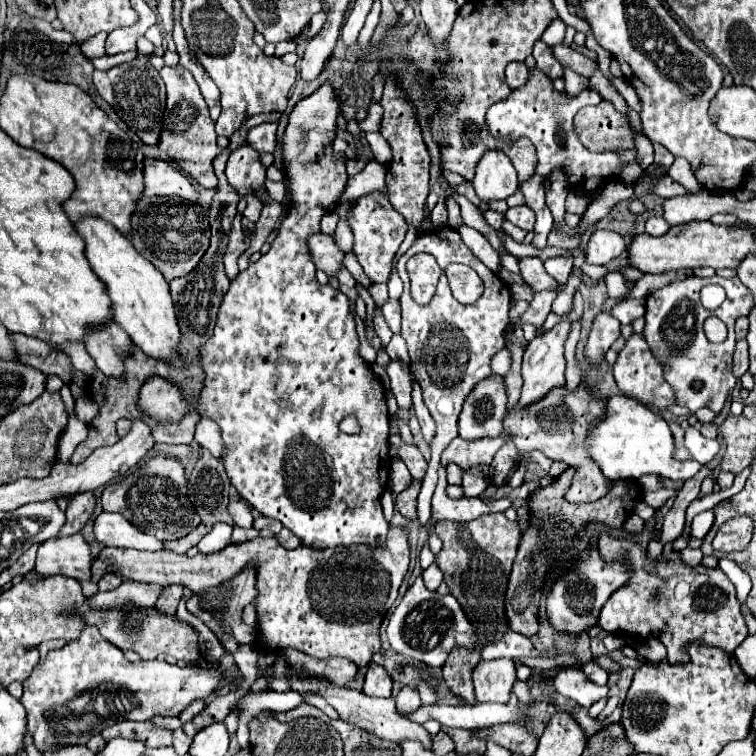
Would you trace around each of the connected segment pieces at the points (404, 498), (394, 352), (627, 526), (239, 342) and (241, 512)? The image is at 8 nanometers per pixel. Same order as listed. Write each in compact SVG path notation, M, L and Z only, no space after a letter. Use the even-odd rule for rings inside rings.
M411 481L411 487L405 489L403 493L397 495L395 499L395 505L399 509L399 513L407 519L407 521L417 521L417 507L415 507L415 499L417 499L417 493L419 493L421 485L417 481Z
M393 335L393 339L391 339L389 345L387 345L387 355L389 355L391 359L401 359L403 368L407 371L409 370L411 360L409 355L407 355L407 345L403 343L401 335Z
M631 515L631 517L623 523L623 531L635 533L635 535L643 533L643 527L645 527L645 521L643 521L641 517L637 517L637 515Z
M329 81L323 83L315 93L311 93L309 97L301 99L293 111L289 113L287 119L287 129L283 133L283 173L285 173L285 187L287 187L287 213L281 219L279 225L279 233L277 239L271 243L271 249L261 255L259 261L249 263L249 267L237 275L235 281L231 281L229 291L223 297L223 303L219 307L219 315L217 315L217 323L215 323L215 331L213 335L205 341L205 345L199 349L199 365L205 373L205 381L203 381L203 389L199 391L197 399L187 399L185 391L171 383L165 381L159 375L151 375L145 379L145 383L139 389L139 397L137 397L137 409L143 411L147 417L151 417L153 421L167 425L167 423L177 423L181 421L187 413L191 413L193 409L207 419L213 419L219 429L221 429L221 437L223 437L223 457L221 463L231 479L231 483L235 485L235 489L239 491L239 495L261 515L265 517L273 517L277 521L283 523L283 527L287 527L293 535L297 535L301 539L301 545L305 547L313 547L313 549L327 549L331 545L353 545L353 543L363 543L363 545L383 545L387 531L389 531L389 523L383 517L381 511L381 493L387 489L387 481L389 481L389 465L391 465L391 455L389 455L389 415L387 415L387 403L385 403L385 391L383 385L379 381L379 377L371 371L371 365L367 365L363 361L363 357L359 355L359 337L355 331L355 317L351 315L349 309L349 299L347 295L343 295L341 291L333 289L331 285L319 285L315 279L315 263L311 261L311 253L309 253L309 237L321 231L321 219L327 211L335 209L339 205L339 197L347 185L347 155L335 153L333 151L333 139L337 137L339 131L339 121L341 117L341 99L337 93L337 87L331 85ZM343 417L357 417L361 431L357 435L347 435L339 429L339 423Z
M231 501L229 503L229 515L237 527L243 529L253 529L253 515L251 507L245 501Z

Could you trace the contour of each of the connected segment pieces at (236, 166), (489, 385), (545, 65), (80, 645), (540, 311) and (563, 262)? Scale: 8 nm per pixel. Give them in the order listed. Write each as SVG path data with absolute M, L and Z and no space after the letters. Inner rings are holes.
M247 143L229 155L225 175L239 197L247 197L251 193L257 199L269 199L269 193L265 189L265 167L259 163L257 151Z
M501 375L485 377L475 385L463 403L459 415L459 437L473 441L481 437L497 437L503 417L507 415L507 387Z
M537 39L537 41L535 41L533 57L535 57L535 61L537 61L537 67L545 69L545 73L547 73L551 79L555 79L555 77L561 77L561 75L563 75L563 71L561 71L561 67L559 67L559 61L557 61L557 59L555 59L555 55L553 55L551 45L543 43L541 39Z
M85 627L79 635L79 639L69 641L65 647L55 649L47 655L43 663L39 663L33 673L23 681L23 697L21 703L27 709L27 729L31 731L37 749L45 749L51 745L83 745L93 735L101 733L105 727L111 727L119 721L131 719L131 721L147 721L153 715L179 715L193 699L207 697L211 691L215 691L221 681L225 679L225 673L221 669L199 669L199 667L179 667L169 665L165 661L137 661L131 663L125 659L123 651L111 645L107 639L101 637L99 629ZM79 697L89 697L89 713L79 713L75 709L75 701Z
M559 285L555 291L539 291L539 293L535 293L535 297L533 297L533 301L531 301L531 305L529 305L529 309L521 315L519 325L531 323L531 325L539 327L539 325L545 321L545 317L549 315L549 311L551 311L553 299L555 299L563 289L565 289L565 285Z
M555 257L545 261L545 271L557 281L557 283L567 283L567 277L573 269L571 257Z

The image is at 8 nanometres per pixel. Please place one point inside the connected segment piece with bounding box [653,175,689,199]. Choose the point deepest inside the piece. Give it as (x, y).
(667, 188)

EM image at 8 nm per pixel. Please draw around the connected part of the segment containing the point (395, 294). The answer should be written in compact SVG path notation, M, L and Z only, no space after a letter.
M395 265L391 267L391 279L389 279L387 285L389 285L389 297L399 299L401 293L403 293L403 283L401 283L401 279L399 279L399 275L397 275L397 267L395 267Z

